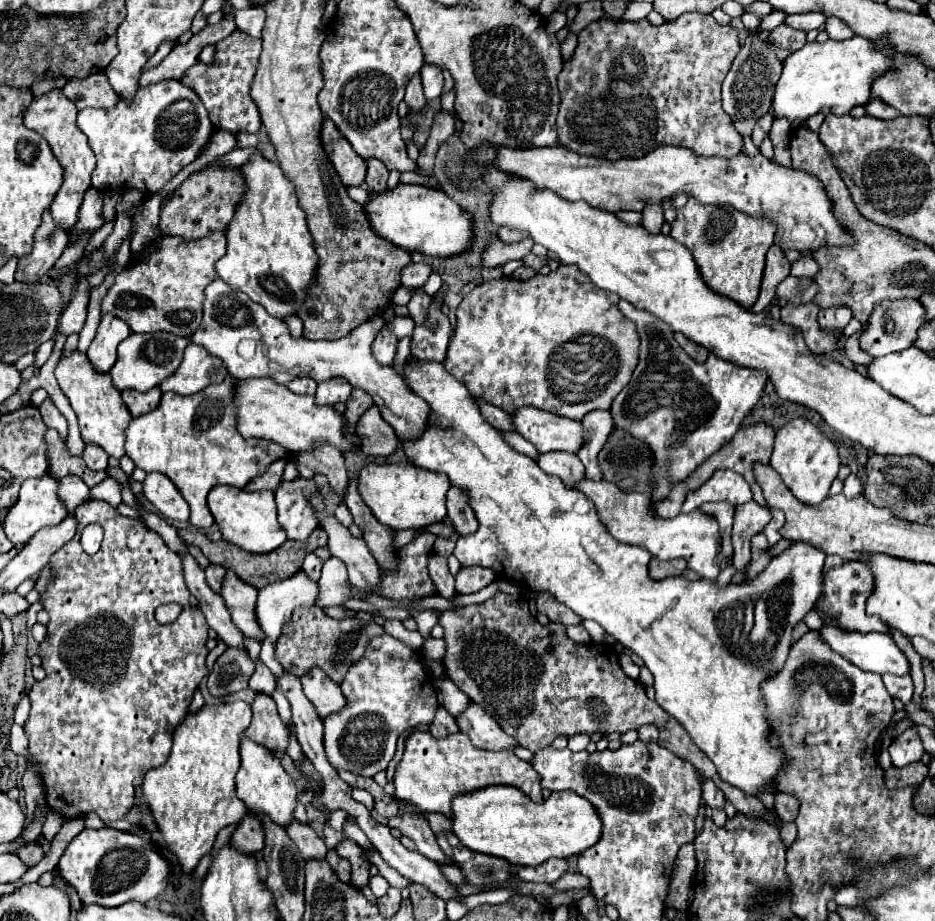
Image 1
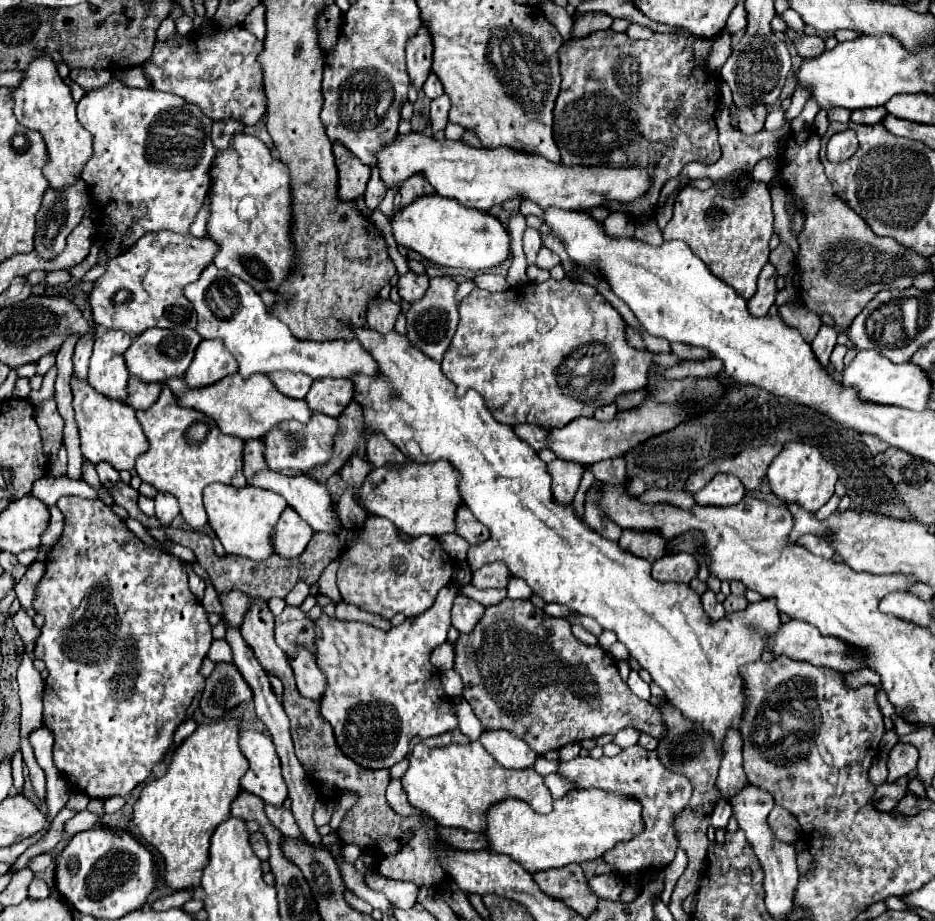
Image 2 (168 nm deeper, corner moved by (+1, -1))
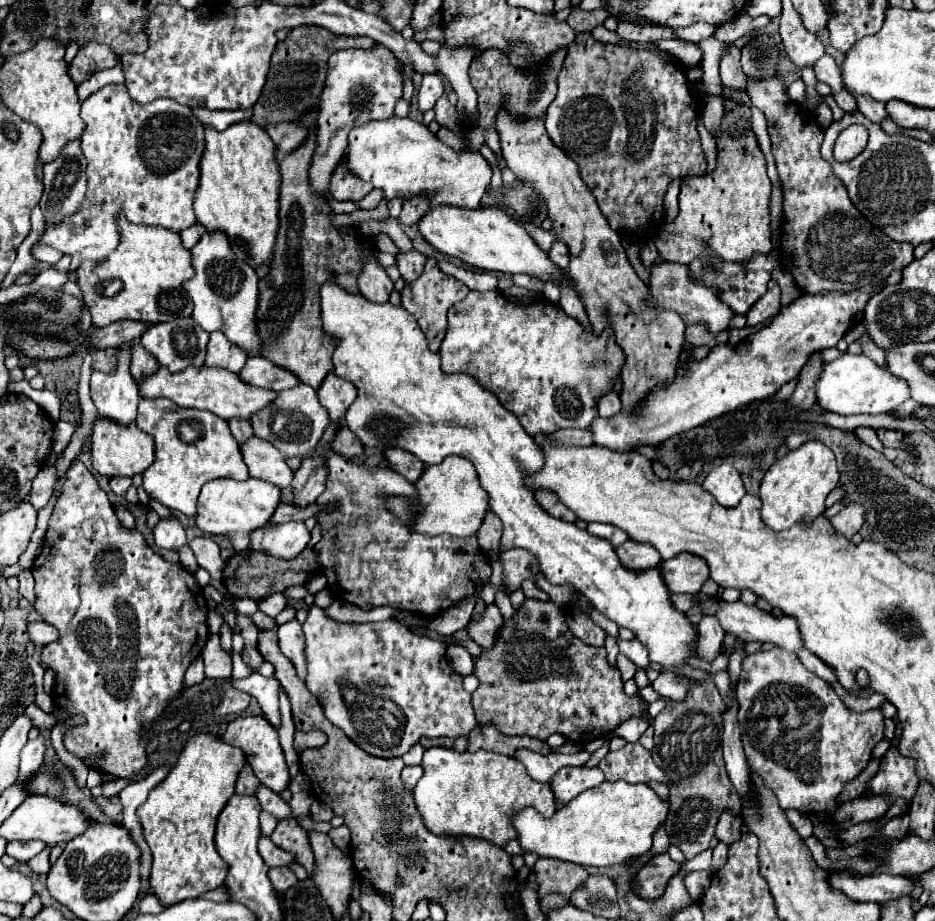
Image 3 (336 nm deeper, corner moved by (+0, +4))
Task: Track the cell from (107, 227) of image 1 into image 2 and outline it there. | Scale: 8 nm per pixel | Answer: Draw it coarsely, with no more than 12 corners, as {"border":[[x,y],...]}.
{"border":[[66,270],[52,271],[44,283],[54,286],[66,283],[71,274]]}

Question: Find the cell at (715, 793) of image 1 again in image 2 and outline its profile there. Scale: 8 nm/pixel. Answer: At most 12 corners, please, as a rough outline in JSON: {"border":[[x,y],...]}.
{"border":[[721,800],[713,814],[711,826],[727,828],[731,804]]}

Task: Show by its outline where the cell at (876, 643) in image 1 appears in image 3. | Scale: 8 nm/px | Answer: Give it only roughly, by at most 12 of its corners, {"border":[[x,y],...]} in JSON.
{"border":[[700,593],[704,613],[744,641],[804,649],[798,621],[742,601],[718,605]]}

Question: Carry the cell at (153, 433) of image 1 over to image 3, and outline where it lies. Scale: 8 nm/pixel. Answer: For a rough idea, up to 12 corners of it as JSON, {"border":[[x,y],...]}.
{"border":[[140,399],[154,437],[144,489],[196,515],[206,481],[246,481],[228,423],[170,399]]}

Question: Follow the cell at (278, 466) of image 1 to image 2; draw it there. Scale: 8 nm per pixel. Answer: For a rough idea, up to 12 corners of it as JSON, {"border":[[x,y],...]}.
{"border":[[245,440],[243,472],[247,482],[263,470],[263,442]]}

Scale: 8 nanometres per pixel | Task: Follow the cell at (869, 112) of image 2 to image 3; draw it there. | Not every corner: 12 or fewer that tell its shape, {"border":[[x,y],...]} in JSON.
{"border":[[848,91],[834,95],[838,107],[846,113],[858,111],[858,103]]}

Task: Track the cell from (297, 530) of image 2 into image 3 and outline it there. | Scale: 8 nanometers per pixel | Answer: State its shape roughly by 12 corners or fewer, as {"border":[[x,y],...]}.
{"border":[[302,521],[270,523],[252,549],[294,559],[310,541]]}

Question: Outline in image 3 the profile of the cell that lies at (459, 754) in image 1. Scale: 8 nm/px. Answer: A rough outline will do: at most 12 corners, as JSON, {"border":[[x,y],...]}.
{"border":[[484,749],[424,751],[414,803],[436,835],[516,839],[550,785]]}

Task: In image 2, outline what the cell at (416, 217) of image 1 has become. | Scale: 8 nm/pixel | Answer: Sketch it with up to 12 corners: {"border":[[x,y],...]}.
{"border":[[437,194],[395,212],[397,244],[441,266],[511,256],[495,216]]}

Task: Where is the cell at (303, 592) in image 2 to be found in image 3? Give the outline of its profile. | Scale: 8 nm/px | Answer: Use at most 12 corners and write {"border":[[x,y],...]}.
{"border":[[284,593],[270,595],[258,603],[266,615],[276,615],[286,607]]}

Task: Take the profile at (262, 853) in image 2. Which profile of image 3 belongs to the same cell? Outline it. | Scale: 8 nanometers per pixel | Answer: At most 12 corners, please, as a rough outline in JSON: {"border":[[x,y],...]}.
{"border":[[260,837],[258,851],[268,867],[280,867],[294,857]]}

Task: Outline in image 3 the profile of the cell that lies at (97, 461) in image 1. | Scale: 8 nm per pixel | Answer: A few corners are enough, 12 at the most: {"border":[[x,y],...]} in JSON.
{"border":[[110,477],[110,489],[120,497],[132,485],[130,477]]}

